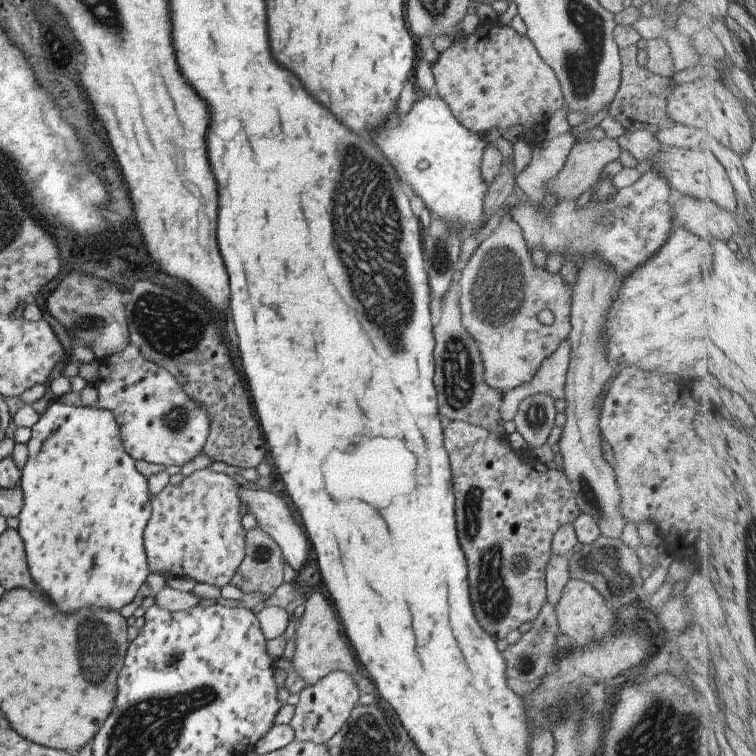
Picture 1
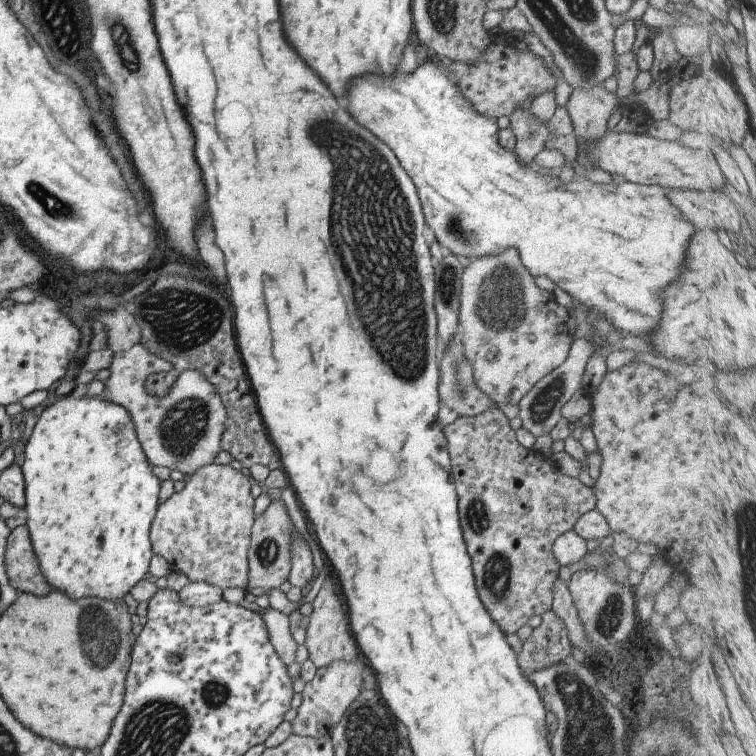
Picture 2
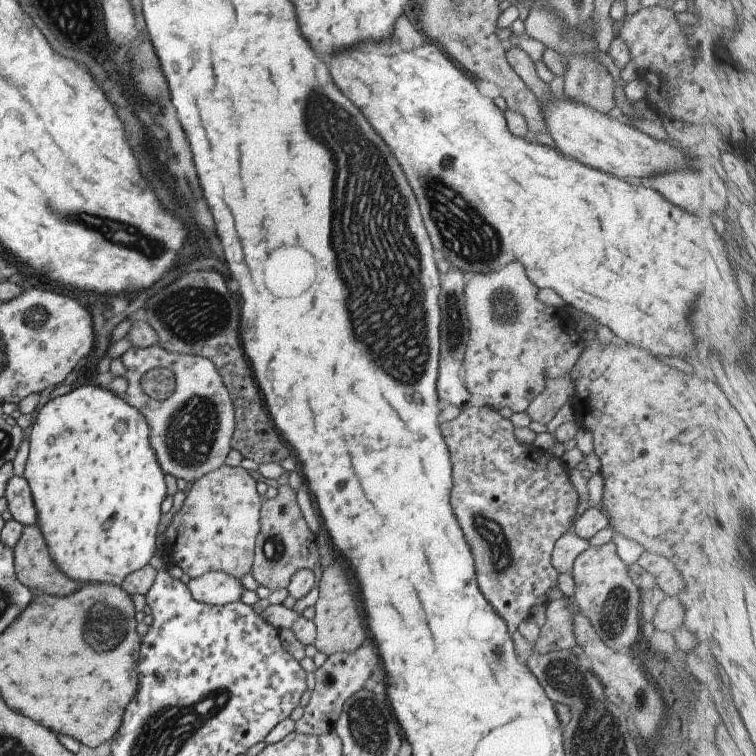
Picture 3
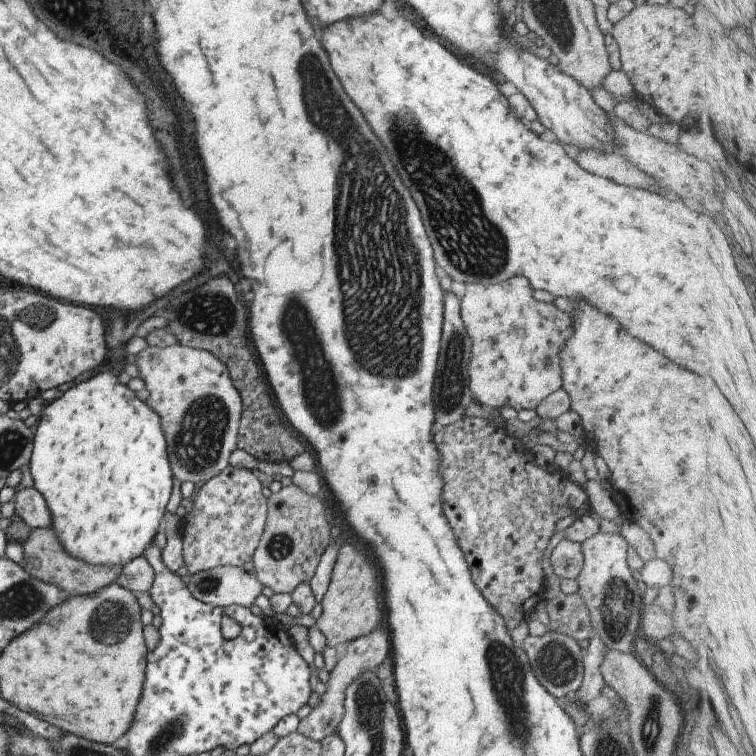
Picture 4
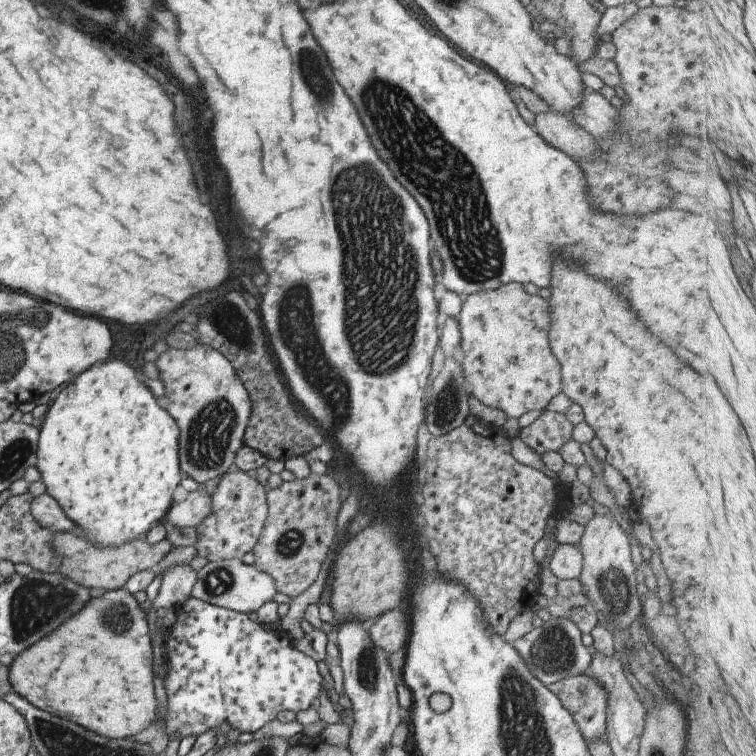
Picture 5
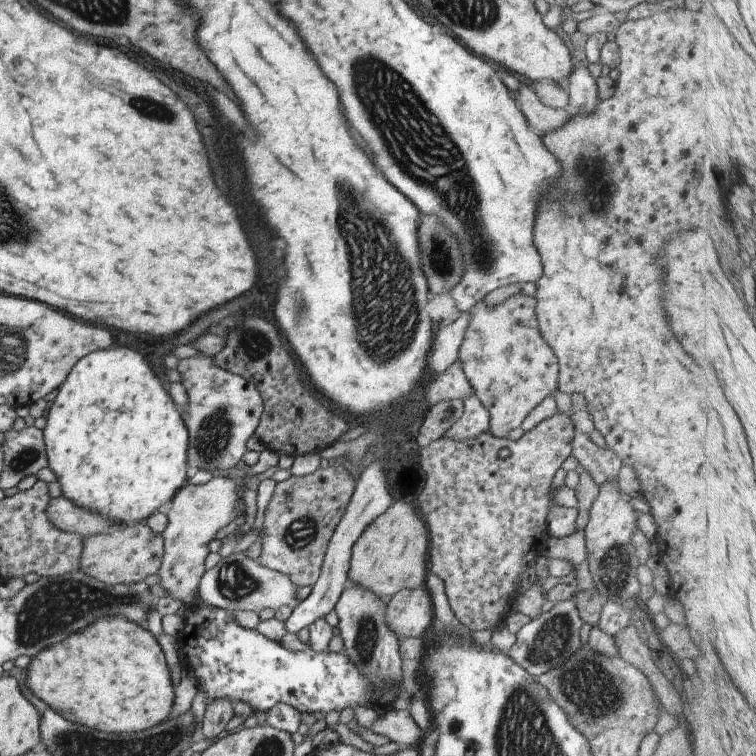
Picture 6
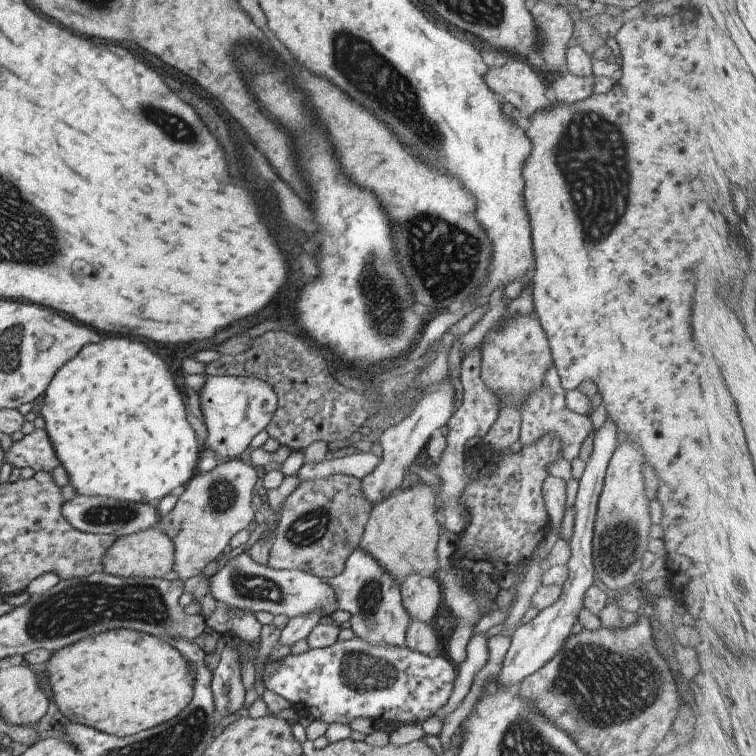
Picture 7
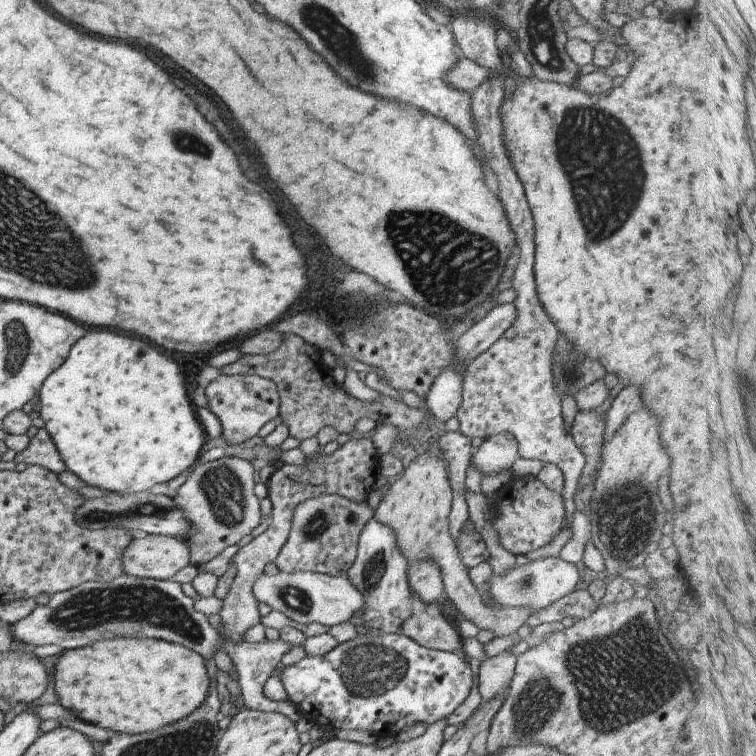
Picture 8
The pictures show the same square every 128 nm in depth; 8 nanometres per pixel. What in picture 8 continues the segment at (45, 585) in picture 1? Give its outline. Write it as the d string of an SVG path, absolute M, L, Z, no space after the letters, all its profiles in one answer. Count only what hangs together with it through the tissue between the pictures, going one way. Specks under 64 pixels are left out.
M90 330L74 344L68 358L44 380L40 395L40 417L62 461L86 485L120 495L149 491L191 470L199 461L205 432L188 398L178 364L162 356L140 338L110 330Z

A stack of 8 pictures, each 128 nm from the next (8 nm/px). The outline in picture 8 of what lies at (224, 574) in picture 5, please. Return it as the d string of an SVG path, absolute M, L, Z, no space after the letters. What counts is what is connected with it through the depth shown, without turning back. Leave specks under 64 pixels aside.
M279 571L275 576L263 574L253 587L254 597L258 602L267 603L272 610L284 613L296 624L321 624L332 627L348 621L353 613L361 610L366 604L366 594L353 585L347 575L338 577L319 573L301 572L284 573Z

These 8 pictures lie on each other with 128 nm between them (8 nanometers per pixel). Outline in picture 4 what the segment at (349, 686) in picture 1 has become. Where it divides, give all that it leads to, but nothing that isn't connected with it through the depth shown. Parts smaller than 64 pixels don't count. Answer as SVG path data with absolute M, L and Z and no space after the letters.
M377 626L368 636L362 636L342 646L338 662L330 671L329 680L326 682L326 691L320 696L319 705L312 708L310 714L300 720L297 731L312 740L320 740L329 734L334 734L344 716L346 687L350 686L350 682L354 682L362 672L377 669L378 662L384 662L388 652L390 652L390 632L386 630L386 626Z

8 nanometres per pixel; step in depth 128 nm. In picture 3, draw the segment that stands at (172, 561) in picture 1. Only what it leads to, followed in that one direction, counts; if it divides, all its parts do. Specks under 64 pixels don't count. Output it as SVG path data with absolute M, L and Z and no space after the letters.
M226 464L192 482L182 507L164 531L168 560L191 579L207 572L226 572L242 580L253 567L255 542L260 532L263 498L258 495L256 484L246 469Z

